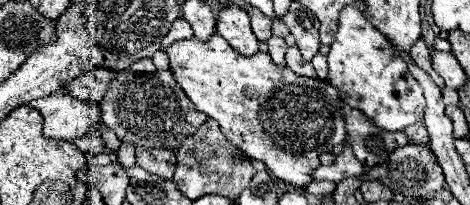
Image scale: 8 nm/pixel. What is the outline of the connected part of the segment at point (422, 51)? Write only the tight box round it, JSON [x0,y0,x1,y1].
[409,40,445,90]

